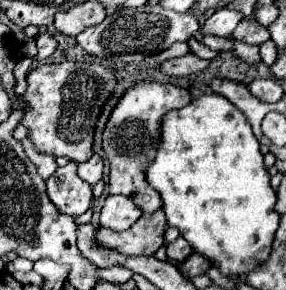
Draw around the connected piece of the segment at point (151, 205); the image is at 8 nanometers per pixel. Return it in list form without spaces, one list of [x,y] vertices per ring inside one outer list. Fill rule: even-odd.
[[[141,82],[125,92],[125,96],[115,106],[107,122],[107,128],[103,132],[103,150],[111,164],[109,194],[123,194],[131,198],[141,208],[141,212],[147,212],[147,214],[153,214],[161,208],[161,196],[147,184],[145,168],[155,158],[163,114],[175,108],[187,106],[189,102],[191,102],[189,92],[171,84]]]

